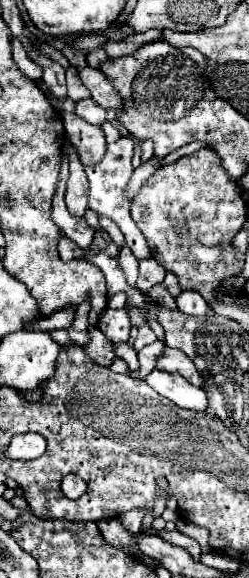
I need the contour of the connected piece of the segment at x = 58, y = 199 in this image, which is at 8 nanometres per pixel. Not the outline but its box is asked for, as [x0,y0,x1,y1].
[53,142,95,248]

